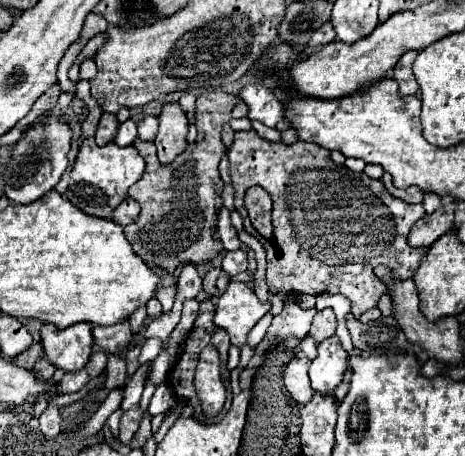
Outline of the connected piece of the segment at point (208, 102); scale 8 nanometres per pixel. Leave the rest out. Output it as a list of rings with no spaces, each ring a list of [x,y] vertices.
[[[206,91],[206,95],[200,95],[196,99],[196,113],[194,113],[194,125],[198,127],[198,139],[194,145],[188,145],[186,151],[180,153],[170,165],[162,165],[158,161],[156,149],[152,143],[144,143],[140,139],[134,141],[134,147],[146,161],[146,171],[144,171],[142,179],[130,187],[128,195],[140,203],[142,211],[140,211],[140,217],[132,225],[124,227],[124,233],[126,233],[126,239],[132,243],[134,251],[150,267],[160,265],[168,271],[174,271],[180,263],[208,263],[224,251],[222,241],[214,237],[218,211],[222,209],[222,189],[224,189],[224,181],[220,179],[218,163],[220,163],[222,155],[226,153],[226,145],[220,139],[220,129],[222,129],[222,125],[226,125],[230,121],[230,117],[232,117],[230,113],[238,101],[240,101],[238,95],[232,95],[226,91]]]

